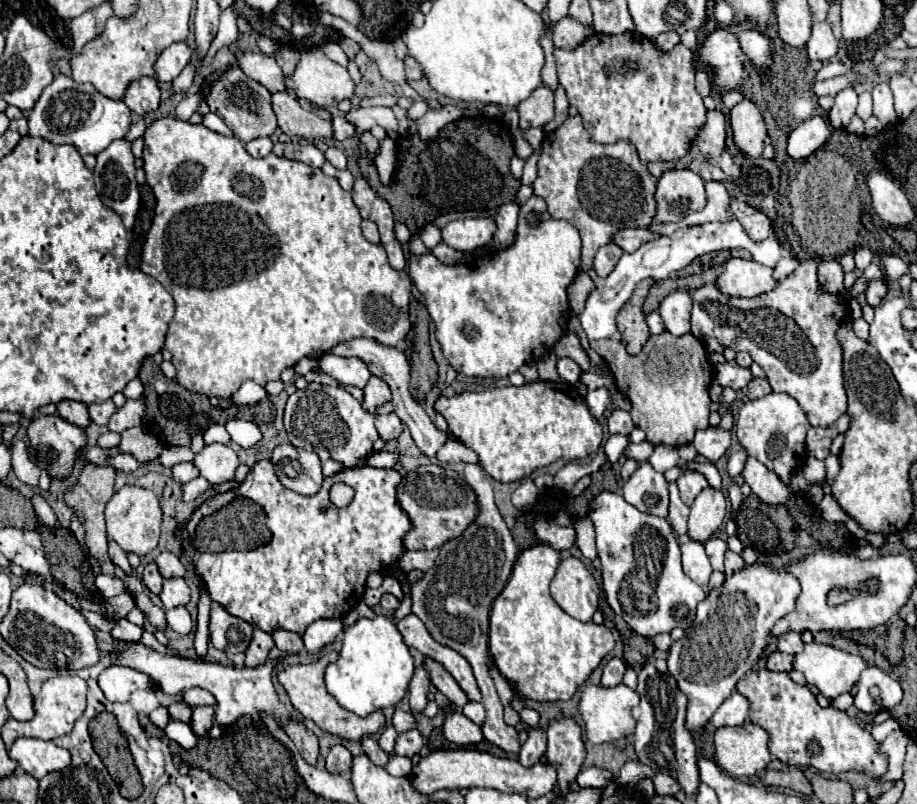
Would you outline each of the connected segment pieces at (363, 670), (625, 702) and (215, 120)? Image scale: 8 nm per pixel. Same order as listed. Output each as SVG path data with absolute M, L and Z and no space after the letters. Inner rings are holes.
M376 615L374 619L358 619L354 625L344 629L340 657L326 667L324 681L328 693L336 697L344 709L366 717L372 711L400 703L406 695L412 673L414 659L394 621L384 615Z
M624 683L616 687L602 687L602 685L588 685L582 689L578 713L584 721L584 731L588 741L592 743L608 743L616 741L622 735L632 735L636 727L636 719L632 717L632 709L638 705L640 697L636 691L628 689Z
M206 113L204 115L204 121L202 121L208 129L216 131L216 133L222 133L226 137L232 137L234 133L228 129L228 125L224 125L224 119L222 117L216 117L216 113Z

